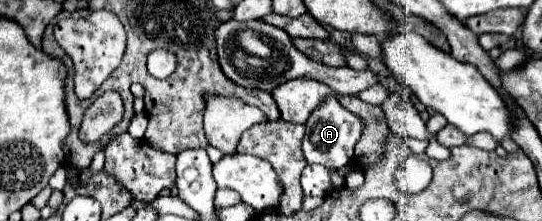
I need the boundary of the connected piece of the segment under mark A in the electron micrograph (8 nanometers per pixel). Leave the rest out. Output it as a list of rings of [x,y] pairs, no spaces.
[[[328,95],[320,103],[320,107],[316,107],[310,113],[306,121],[306,135],[302,139],[302,153],[306,163],[320,163],[328,169],[340,169],[348,165],[354,153],[354,145],[360,139],[362,131],[364,131],[364,121],[358,115],[344,109],[336,95]]]

